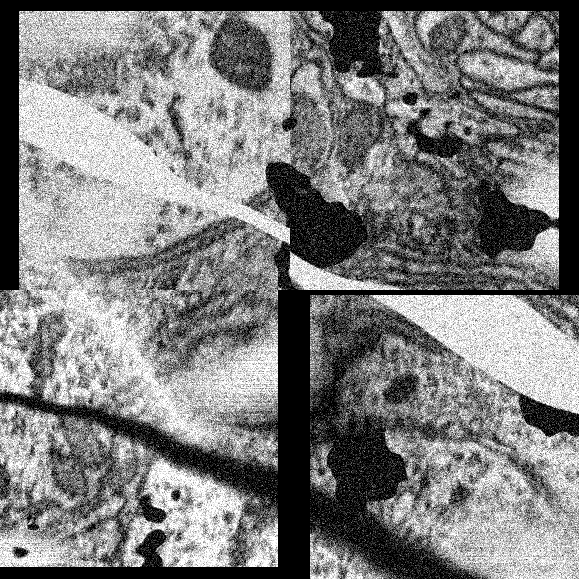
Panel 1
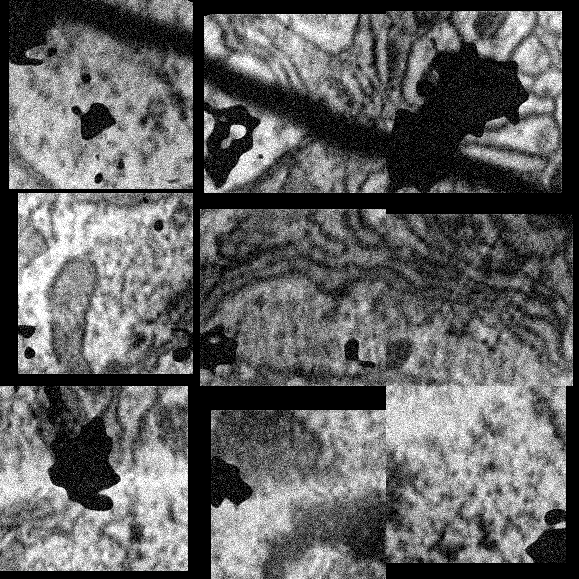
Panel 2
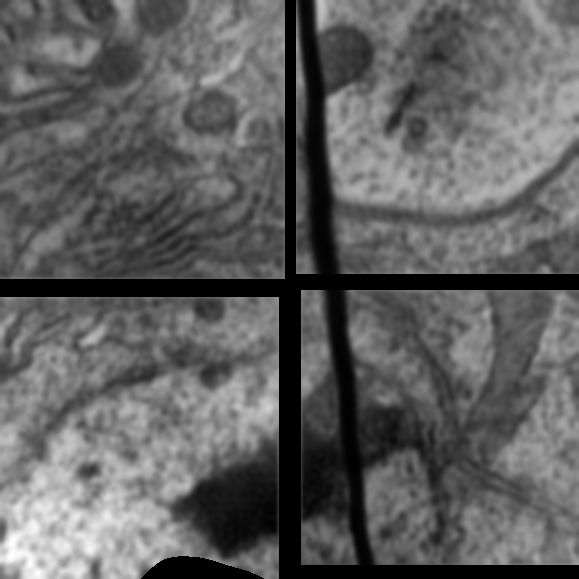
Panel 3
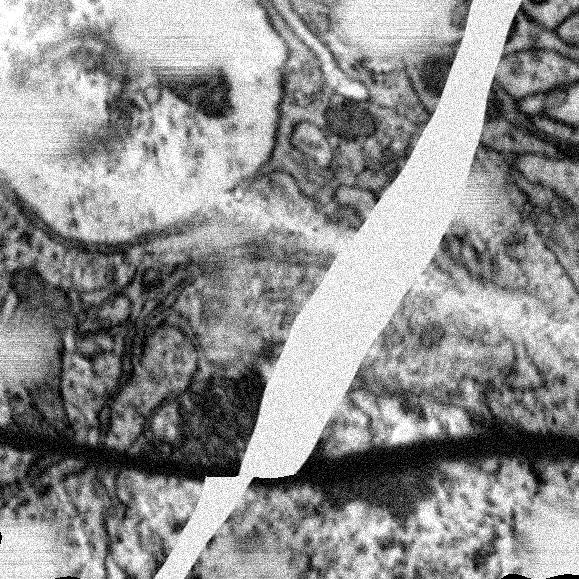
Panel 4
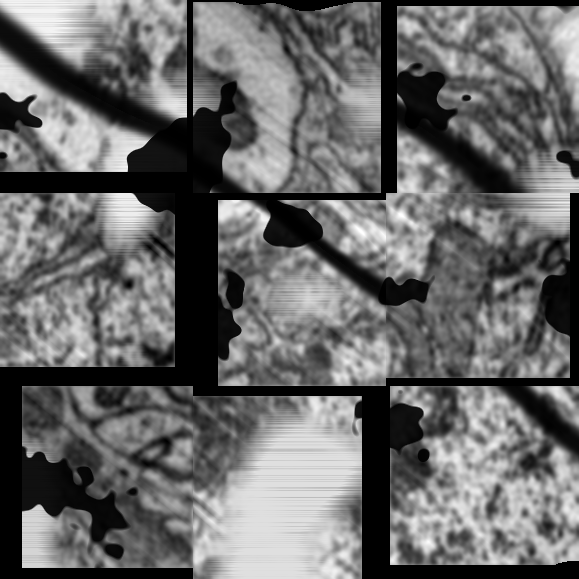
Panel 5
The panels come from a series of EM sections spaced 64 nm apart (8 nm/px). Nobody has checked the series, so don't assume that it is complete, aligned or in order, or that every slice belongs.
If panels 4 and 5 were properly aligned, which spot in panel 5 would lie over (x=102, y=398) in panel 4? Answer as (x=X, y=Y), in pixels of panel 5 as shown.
(x=514, y=362)

